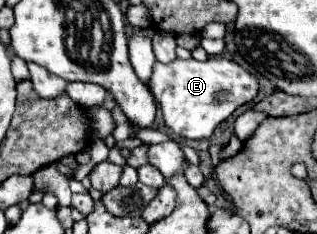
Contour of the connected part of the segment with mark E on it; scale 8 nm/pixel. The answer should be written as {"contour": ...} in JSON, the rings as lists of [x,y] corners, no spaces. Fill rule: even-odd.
{"contour":[[[209,57],[207,61],[175,59],[167,65],[159,61],[153,65],[149,91],[157,99],[165,125],[173,129],[173,133],[187,139],[209,139],[219,123],[257,97],[259,83],[255,75],[225,57]]]}

